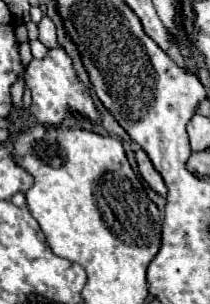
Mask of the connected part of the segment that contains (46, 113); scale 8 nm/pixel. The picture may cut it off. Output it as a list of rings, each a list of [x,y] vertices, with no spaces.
[[[56,47],[50,49],[48,55],[44,59],[32,59],[28,69],[26,69],[26,87],[32,91],[32,105],[30,105],[30,113],[40,121],[40,123],[48,123],[48,125],[58,125],[66,119],[66,115],[72,113],[82,113],[86,119],[90,119],[92,123],[100,123],[100,113],[96,111],[90,95],[86,93],[84,85],[76,79],[74,67],[70,57],[66,55],[64,49]]]

